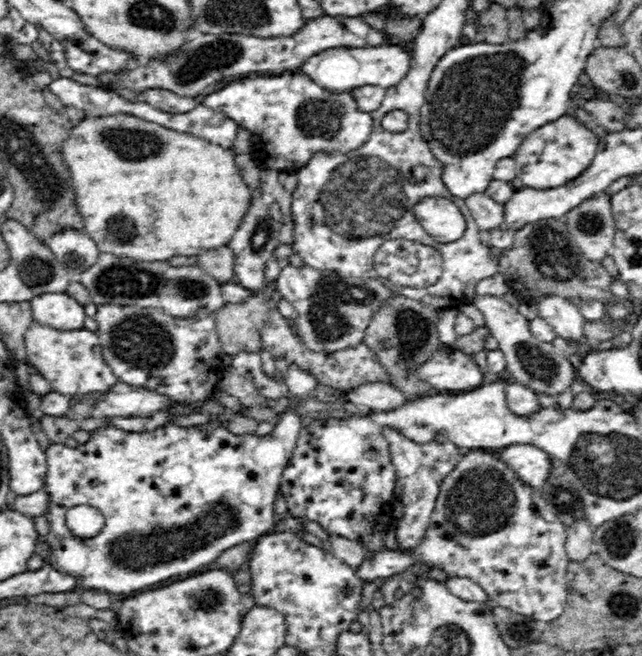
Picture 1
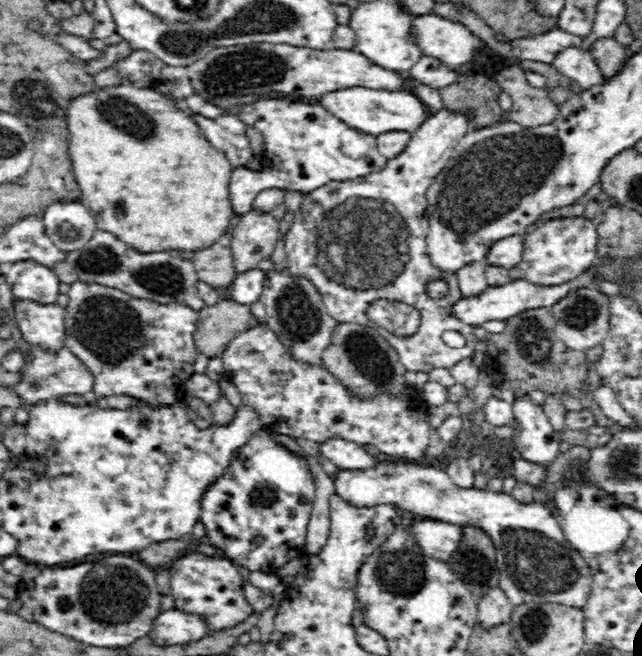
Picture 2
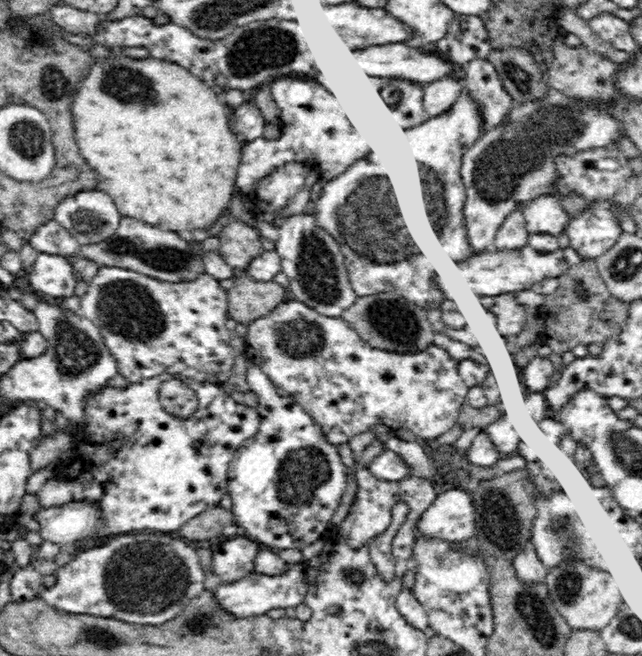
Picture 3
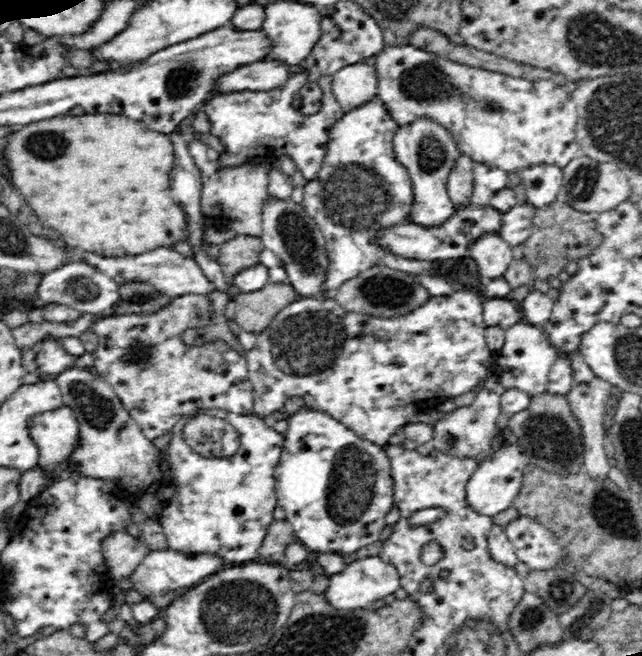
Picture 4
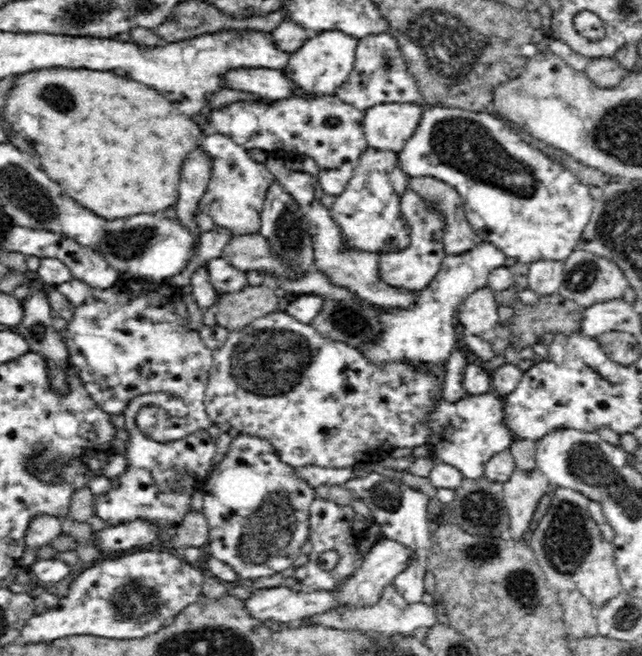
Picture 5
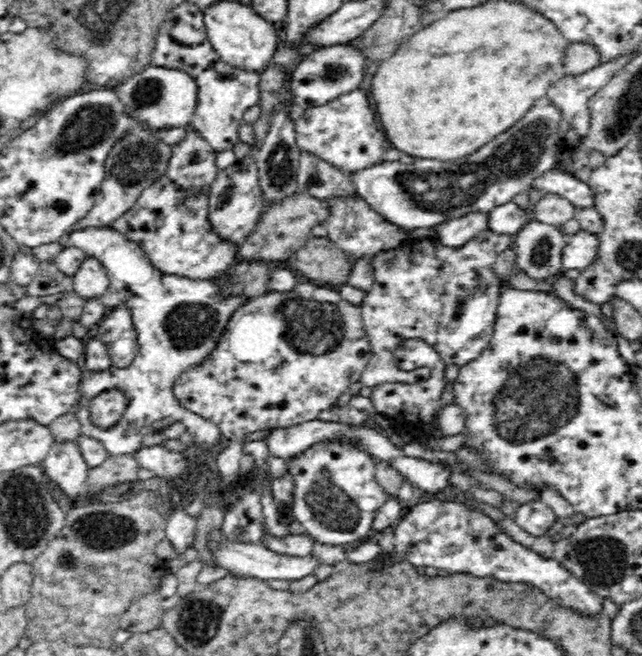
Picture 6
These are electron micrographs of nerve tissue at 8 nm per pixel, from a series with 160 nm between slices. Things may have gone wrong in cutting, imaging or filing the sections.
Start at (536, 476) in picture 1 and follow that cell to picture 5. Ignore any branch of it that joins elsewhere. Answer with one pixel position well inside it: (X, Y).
(364, 588)

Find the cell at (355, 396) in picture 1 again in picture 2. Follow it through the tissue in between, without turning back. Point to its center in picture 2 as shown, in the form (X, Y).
(347, 455)

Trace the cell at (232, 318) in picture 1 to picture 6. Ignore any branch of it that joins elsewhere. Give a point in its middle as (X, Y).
(317, 259)

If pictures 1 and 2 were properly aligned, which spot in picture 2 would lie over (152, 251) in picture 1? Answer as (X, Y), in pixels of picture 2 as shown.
(144, 239)

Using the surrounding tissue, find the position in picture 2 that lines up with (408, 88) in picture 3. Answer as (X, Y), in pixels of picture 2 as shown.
(362, 130)

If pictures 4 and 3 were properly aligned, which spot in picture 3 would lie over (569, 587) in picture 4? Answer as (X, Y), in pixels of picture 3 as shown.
(470, 655)

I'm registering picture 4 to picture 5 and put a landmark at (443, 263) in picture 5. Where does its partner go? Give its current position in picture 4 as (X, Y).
(447, 205)

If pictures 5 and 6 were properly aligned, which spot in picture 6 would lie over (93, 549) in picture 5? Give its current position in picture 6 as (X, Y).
(500, 493)

